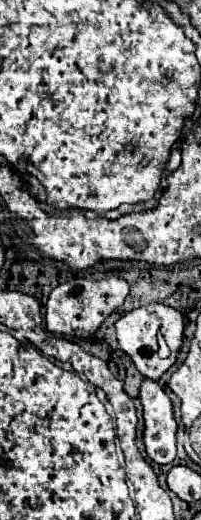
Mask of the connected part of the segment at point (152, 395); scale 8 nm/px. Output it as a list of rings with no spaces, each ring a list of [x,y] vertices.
[[[144,379],[140,387],[144,409],[144,445],[152,461],[164,465],[176,459],[176,419],[170,397],[158,383]]]

